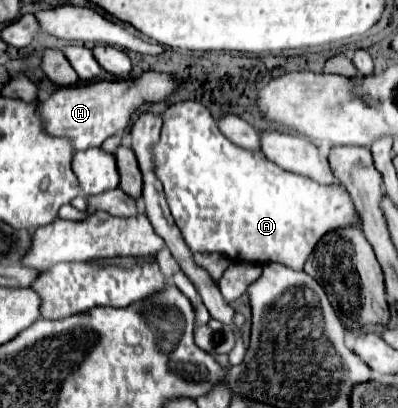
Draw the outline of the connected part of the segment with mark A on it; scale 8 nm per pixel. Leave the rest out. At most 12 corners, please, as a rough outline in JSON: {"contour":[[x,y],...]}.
{"contour":[[167,107],[153,169],[195,253],[301,271],[343,187]]}

